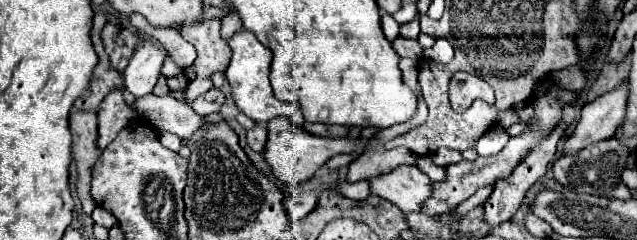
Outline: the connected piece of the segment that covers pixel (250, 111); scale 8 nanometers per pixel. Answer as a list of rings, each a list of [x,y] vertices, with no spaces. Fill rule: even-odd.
[[[237,31],[231,39],[229,39],[229,47],[233,51],[231,63],[225,69],[225,77],[229,81],[231,87],[231,97],[235,101],[235,105],[255,123],[267,123],[273,117],[291,118],[296,114],[296,123],[294,125],[301,127],[304,123],[301,111],[295,106],[275,99],[271,85],[269,85],[269,67],[271,67],[271,51],[267,47],[263,47],[257,37],[249,31]]]

